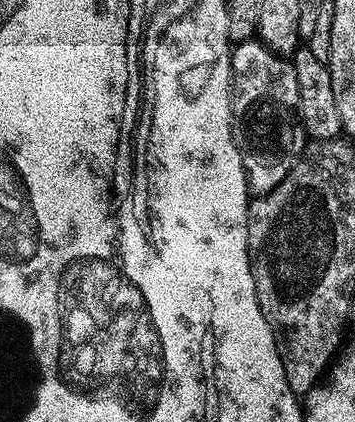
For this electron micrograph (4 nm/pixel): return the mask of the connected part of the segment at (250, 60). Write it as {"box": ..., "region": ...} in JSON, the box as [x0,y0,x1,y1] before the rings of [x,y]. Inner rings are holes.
{"box":[232,39,306,195],"region":[[[259,39],[239,42],[232,50],[232,134],[252,195],[274,191],[306,148],[298,107],[298,75],[294,75],[289,58],[270,51]]]}

